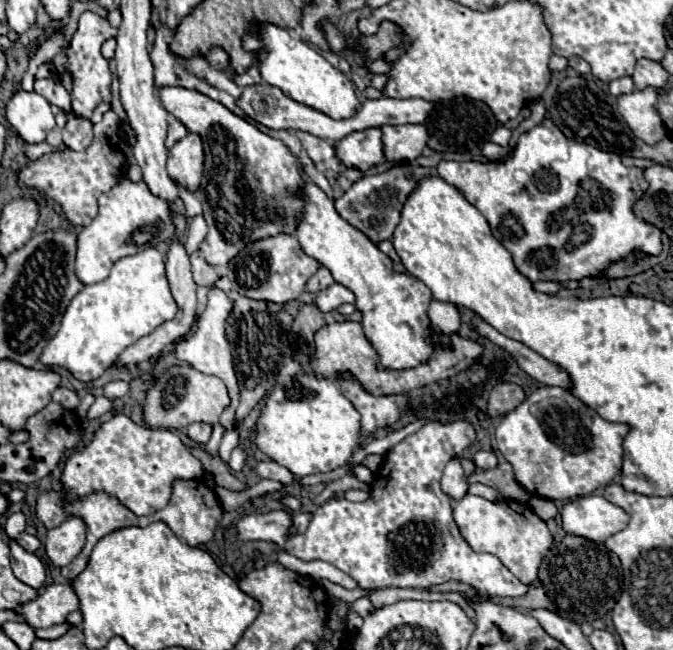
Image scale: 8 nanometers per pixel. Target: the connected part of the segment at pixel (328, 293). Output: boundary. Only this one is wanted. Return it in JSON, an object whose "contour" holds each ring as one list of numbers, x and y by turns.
{"contour":[[335,282,333,286,321,290,319,296,317,296,317,300,315,300,315,304,317,304,323,312,335,310,335,308,339,308,339,306,345,304,345,302,355,304,355,294,353,294,349,288,345,288,343,284,337,284,337,282]]}

